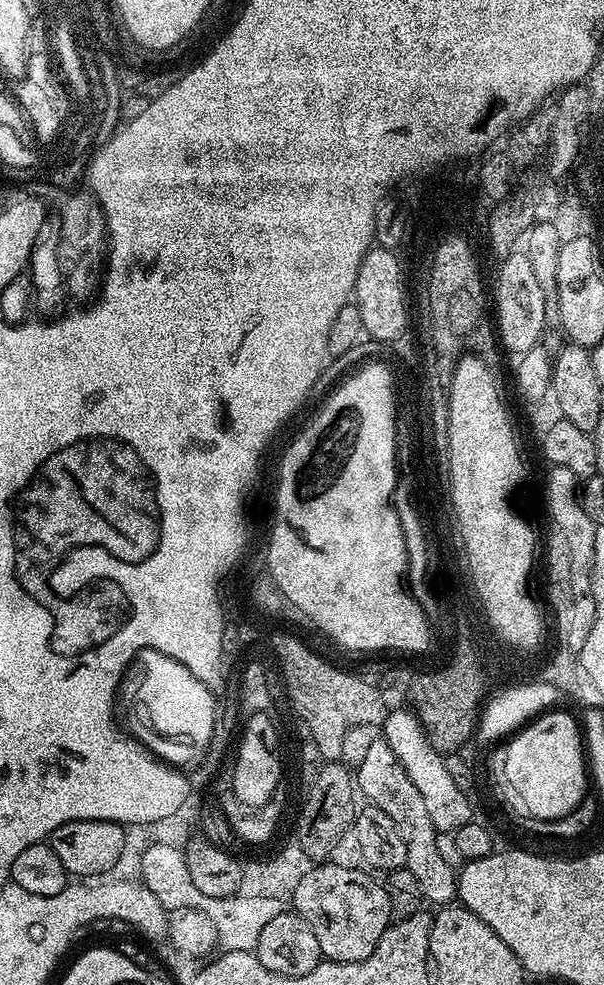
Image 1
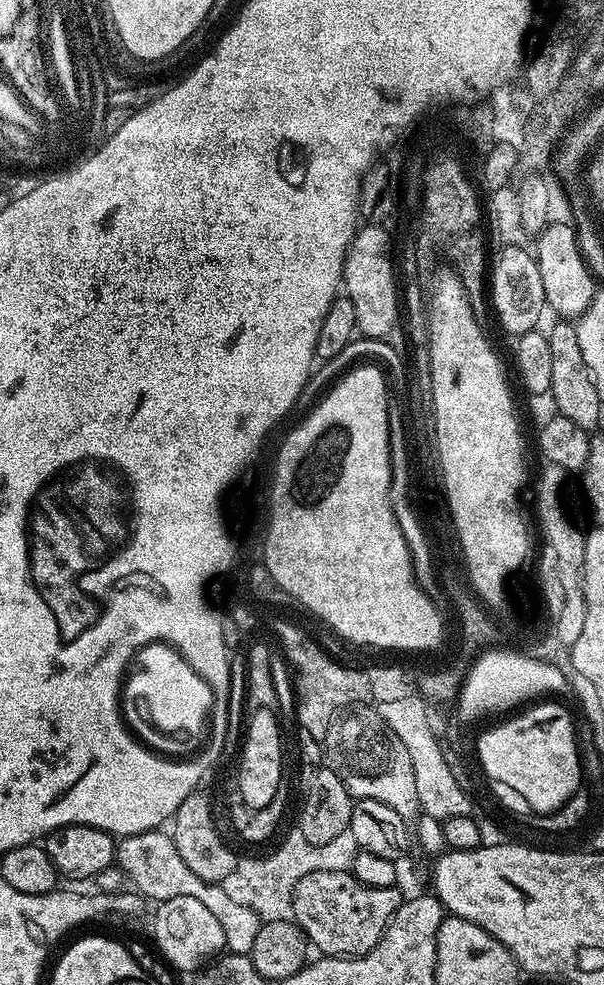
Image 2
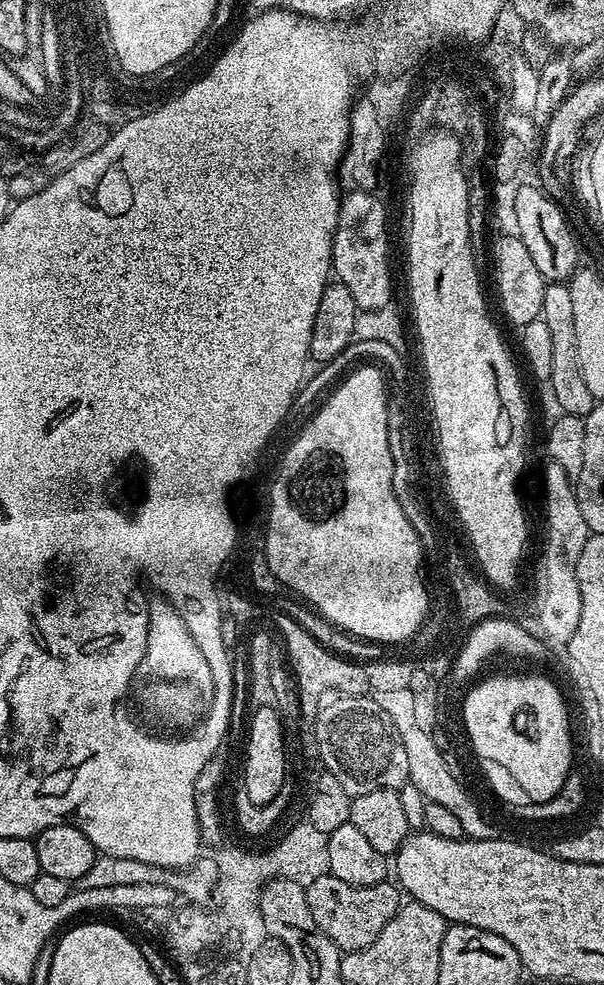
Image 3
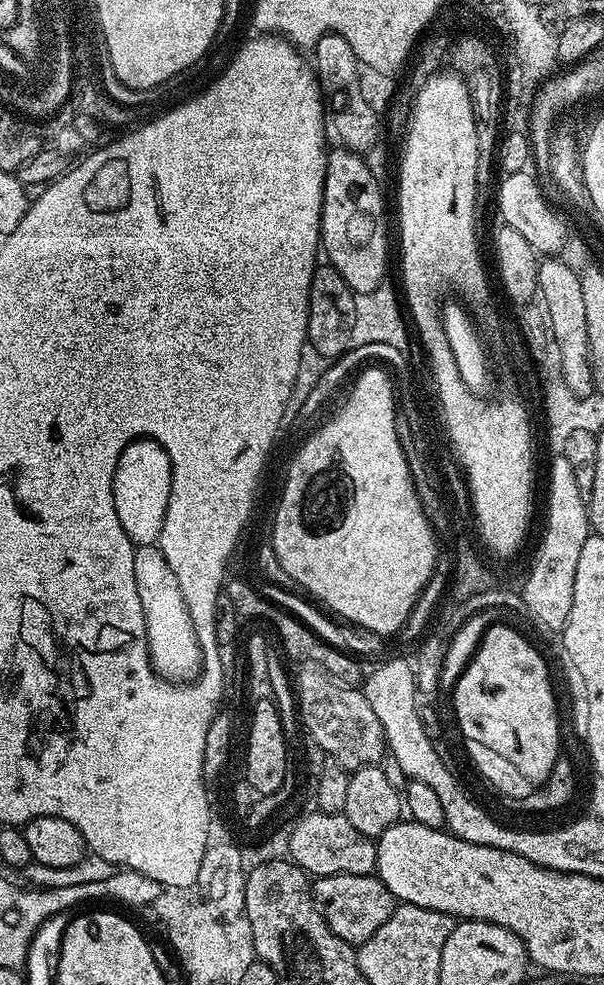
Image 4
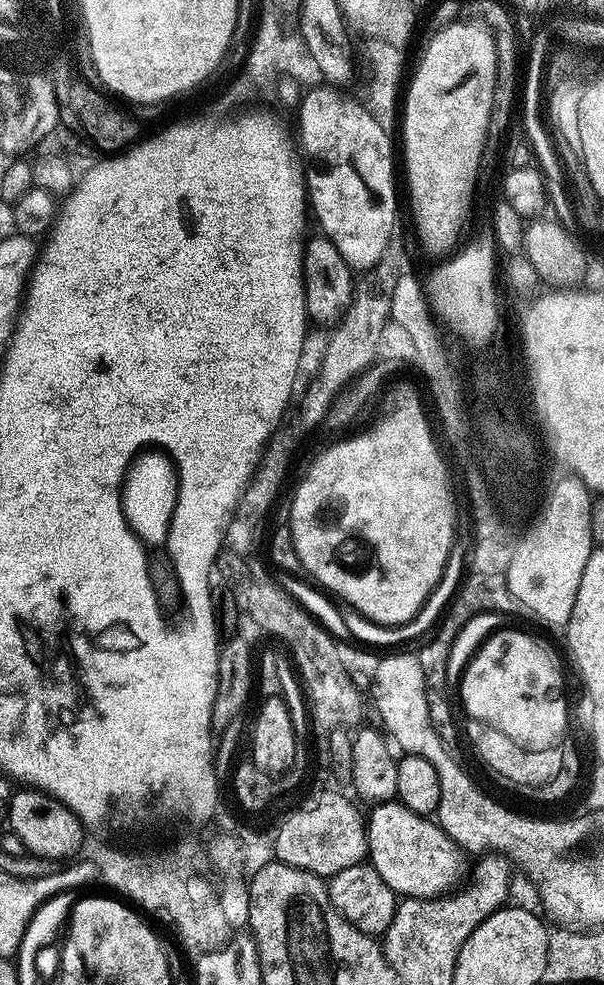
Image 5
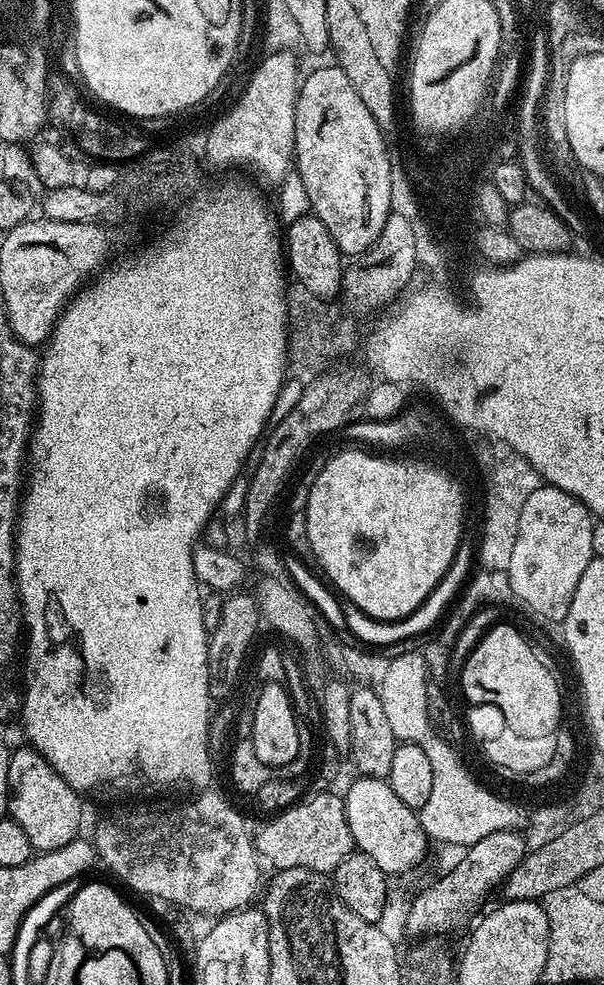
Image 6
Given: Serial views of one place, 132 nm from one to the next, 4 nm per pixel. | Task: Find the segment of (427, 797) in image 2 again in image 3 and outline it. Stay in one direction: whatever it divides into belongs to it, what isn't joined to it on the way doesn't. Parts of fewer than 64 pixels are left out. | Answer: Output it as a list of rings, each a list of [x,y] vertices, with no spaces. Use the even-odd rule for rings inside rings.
[[[377,692],[374,699],[382,710],[386,710],[386,714],[392,719],[392,724],[396,728],[396,733],[400,736],[402,746],[406,750],[406,766],[408,767],[410,783],[421,791],[427,803],[446,806],[446,810],[451,810],[458,817],[458,822],[462,822],[462,830],[465,837],[473,840],[486,840],[489,827],[485,827],[485,824],[481,823],[480,816],[477,816],[472,803],[465,799],[463,792],[456,786],[455,780],[452,780],[452,777],[448,775],[443,761],[440,760],[436,750],[432,748],[431,741],[416,727],[412,716],[412,700],[406,698],[406,695],[398,694],[397,692]]]

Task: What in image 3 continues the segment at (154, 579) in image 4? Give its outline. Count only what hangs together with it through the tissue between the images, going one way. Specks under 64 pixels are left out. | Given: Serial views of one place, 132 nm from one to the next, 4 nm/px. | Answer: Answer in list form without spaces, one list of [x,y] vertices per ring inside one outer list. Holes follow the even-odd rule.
[[[166,598],[147,601],[148,633],[146,634],[146,650],[142,654],[142,662],[138,662],[134,677],[134,692],[140,708],[160,728],[173,728],[173,733],[184,734],[195,729],[196,725],[208,713],[214,694],[214,678],[210,674],[210,662],[206,662],[206,654],[198,650],[198,642],[186,630],[186,622],[182,614]]]

